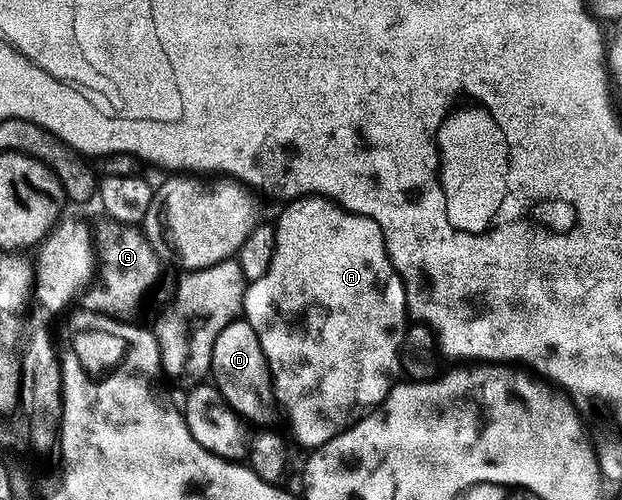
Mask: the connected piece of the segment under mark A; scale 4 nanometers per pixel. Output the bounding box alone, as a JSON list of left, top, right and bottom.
[243,196,406,450]

